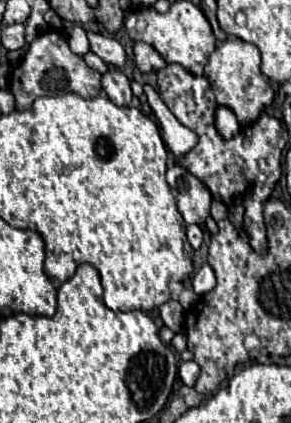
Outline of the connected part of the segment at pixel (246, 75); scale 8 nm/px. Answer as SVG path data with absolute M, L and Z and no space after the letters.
M229 38L215 48L215 52L209 56L209 62L205 66L205 78L209 78L213 86L217 104L229 106L243 126L255 122L259 114L273 102L273 90L267 84L267 78L261 74L259 64L261 64L261 56L257 46L243 42L241 38Z

